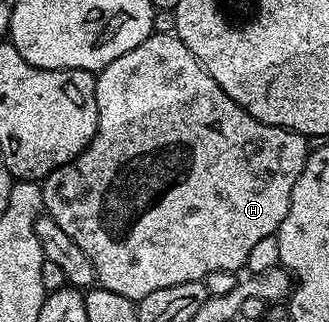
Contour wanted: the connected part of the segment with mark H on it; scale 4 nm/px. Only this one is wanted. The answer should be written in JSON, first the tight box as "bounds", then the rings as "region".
{"bounds":[42,35,308,301],"region":[[[148,35],[142,45],[134,45],[130,53],[122,53],[118,61],[110,61],[96,75],[96,100],[98,101],[98,129],[90,141],[90,145],[74,161],[62,165],[50,172],[42,180],[44,193],[44,211],[54,221],[58,221],[58,229],[90,257],[90,265],[96,270],[96,283],[110,289],[110,293],[122,293],[122,297],[130,297],[139,301],[146,293],[154,293],[154,289],[166,289],[170,285],[182,285],[186,281],[202,281],[215,271],[239,272],[247,264],[250,249],[262,241],[262,237],[275,235],[282,225],[286,213],[290,209],[294,181],[302,173],[308,160],[308,140],[296,131],[288,131],[285,127],[266,125],[250,113],[243,111],[234,100],[206,73],[206,69],[186,49],[184,42],[175,35]]]}

